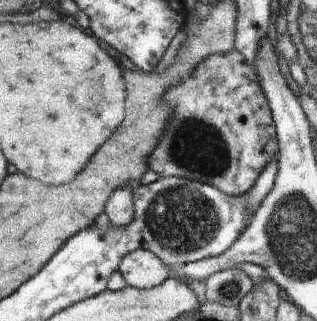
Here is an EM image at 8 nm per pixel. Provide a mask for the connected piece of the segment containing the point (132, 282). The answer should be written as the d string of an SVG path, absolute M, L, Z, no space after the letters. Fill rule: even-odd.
M136 249L128 253L118 265L126 285L137 289L151 289L170 278L171 267L164 265L149 250Z

